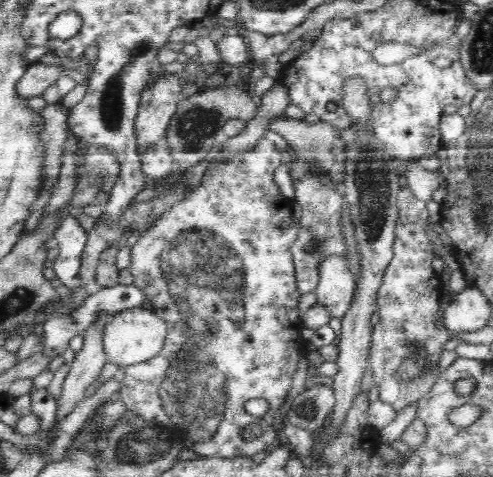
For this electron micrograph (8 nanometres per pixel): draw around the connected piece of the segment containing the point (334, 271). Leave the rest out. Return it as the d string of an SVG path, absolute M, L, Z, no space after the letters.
M327 257L318 271L318 286L314 290L317 302L325 306L331 318L342 318L355 293L352 271L345 264L344 257Z

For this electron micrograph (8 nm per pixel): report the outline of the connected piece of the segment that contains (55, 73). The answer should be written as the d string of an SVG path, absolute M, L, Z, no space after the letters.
M41 62L29 64L20 80L17 80L15 91L21 98L42 95L44 90L52 87L67 70L61 65L46 65Z

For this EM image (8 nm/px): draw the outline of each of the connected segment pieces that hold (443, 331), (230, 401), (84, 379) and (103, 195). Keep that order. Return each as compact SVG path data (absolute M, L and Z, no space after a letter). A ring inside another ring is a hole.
M402 185L396 205L400 218L397 220L393 258L386 267L378 290L380 319L371 333L367 361L373 372L373 386L378 389L379 400L390 403L397 413L415 401L419 403L435 385L442 372L439 366L439 358L444 352L442 346L452 339L452 331L443 324L440 275L430 266L436 256L436 246L424 232L430 220L426 204L418 200L407 185Z
M262 138L250 150L244 152L220 152L214 160L211 160L210 170L205 172L198 189L194 190L189 197L182 198L160 220L154 222L153 226L146 230L146 234L141 234L136 245L131 248L132 263L129 265L129 271L133 276L133 285L145 294L145 306L164 319L168 332L162 350L154 358L122 367L124 379L121 380L119 401L126 405L128 411L134 411L144 420L154 421L164 425L167 429L176 430L181 436L180 448L193 450L200 457L248 458L262 450L269 451L279 440L279 435L272 427L274 416L278 414L278 409L285 402L284 396L287 396L288 390L292 386L292 374L296 372L296 366L290 366L292 364L290 360L296 354L307 356L306 345L310 344L309 341L306 341L306 344L292 344L292 342L300 340L300 332L296 328L296 318L299 317L298 296L300 296L300 290L297 290L297 271L293 266L290 250L298 238L301 226L292 215L295 199L282 197L282 193L278 191L278 187L274 183L274 172L282 164L282 154L266 138ZM260 398L268 402L268 411L260 417L250 415L244 409L244 404L251 399ZM250 424L258 424L262 429L262 435L255 440L246 441L242 431Z
M100 316L82 332L81 351L71 363L62 383L62 393L57 401L57 424L60 424L60 420L68 416L68 412L72 412L79 402L85 400L87 389L100 376L102 367L108 361L103 347L103 330L108 320L108 316Z
M90 145L84 154L81 167L80 178L69 206L105 206L118 181L121 164L109 149Z

